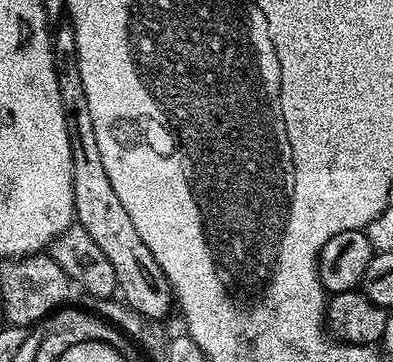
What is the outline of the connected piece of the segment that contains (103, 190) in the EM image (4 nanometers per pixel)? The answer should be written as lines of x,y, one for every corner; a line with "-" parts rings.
64,24
53,33
53,52
55,68
59,75
58,88
62,95
63,112
66,114
67,130
70,134
71,157
74,159
75,221
77,225
94,239
110,264
114,267
116,284
124,291
124,301
144,317
161,321
174,308
174,297
165,272
158,266
154,254
147,249
138,235
130,214
123,209
118,194
111,186
106,168
102,166
102,154
99,153
98,140
94,135
90,106
87,105
86,92
82,87
82,76
78,71
77,44
73,28

